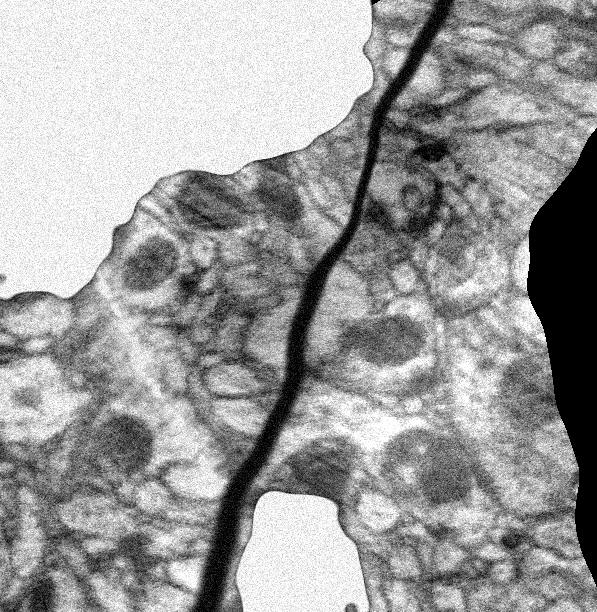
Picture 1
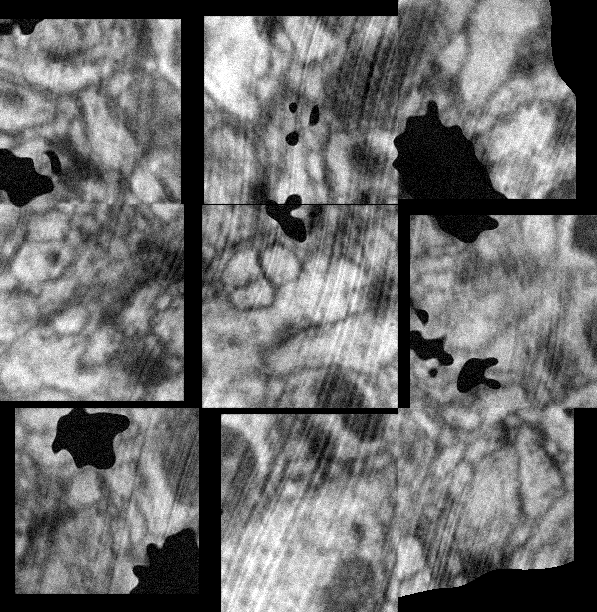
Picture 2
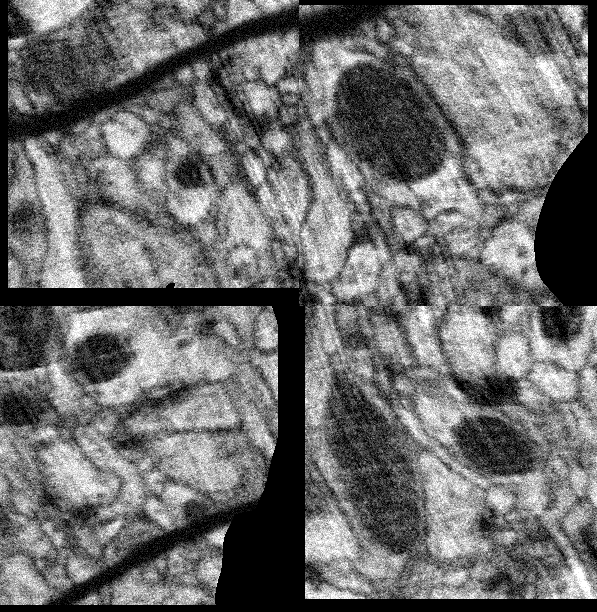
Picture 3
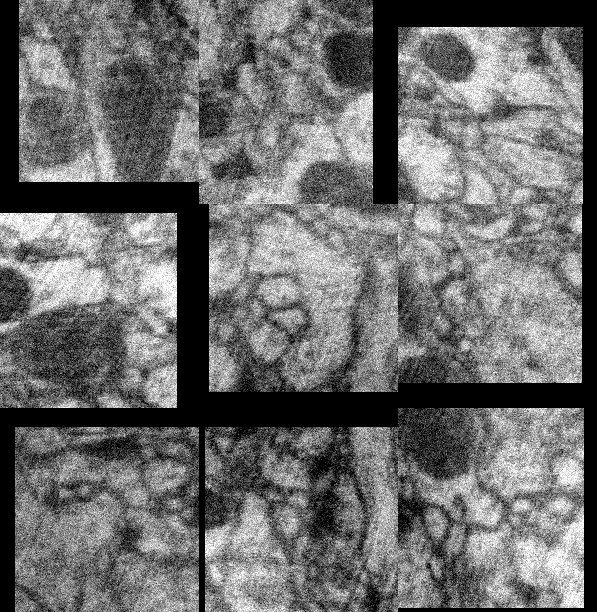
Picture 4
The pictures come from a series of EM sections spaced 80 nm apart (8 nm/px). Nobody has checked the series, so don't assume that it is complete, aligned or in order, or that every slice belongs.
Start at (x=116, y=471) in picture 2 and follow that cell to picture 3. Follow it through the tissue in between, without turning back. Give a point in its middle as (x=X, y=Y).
(x=407, y=224)

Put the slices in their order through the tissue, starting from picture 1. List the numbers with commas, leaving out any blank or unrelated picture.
1, 2, 3, 4

